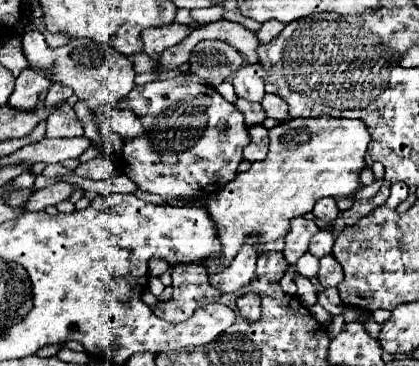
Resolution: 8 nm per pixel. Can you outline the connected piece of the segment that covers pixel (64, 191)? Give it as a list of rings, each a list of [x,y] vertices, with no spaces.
[[[58,181],[58,183],[50,185],[50,187],[38,189],[38,191],[34,191],[34,195],[22,205],[22,211],[44,211],[44,209],[50,207],[50,205],[58,205],[60,201],[66,201],[66,199],[72,195],[74,189],[78,189],[78,187],[74,187],[74,185],[70,185],[70,183],[64,183],[64,181]]]

